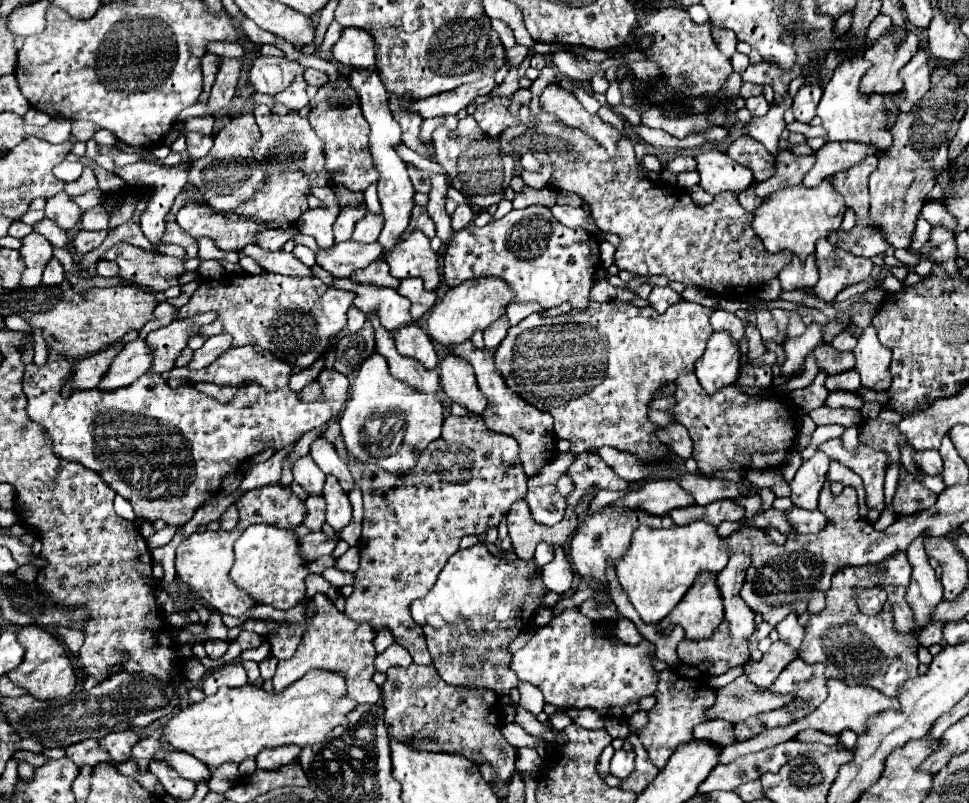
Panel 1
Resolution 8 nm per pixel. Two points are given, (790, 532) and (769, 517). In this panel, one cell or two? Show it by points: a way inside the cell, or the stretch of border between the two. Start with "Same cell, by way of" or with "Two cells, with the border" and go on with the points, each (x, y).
Same cell, by way of (780, 521)

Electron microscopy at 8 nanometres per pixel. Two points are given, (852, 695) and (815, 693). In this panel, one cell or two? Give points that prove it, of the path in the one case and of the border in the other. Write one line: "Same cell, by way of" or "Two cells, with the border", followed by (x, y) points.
Two cells, with the border (794, 721), (802, 720), (811, 712), (817, 710), (817, 708), (819, 708), (819, 706), (827, 699), (827, 679)

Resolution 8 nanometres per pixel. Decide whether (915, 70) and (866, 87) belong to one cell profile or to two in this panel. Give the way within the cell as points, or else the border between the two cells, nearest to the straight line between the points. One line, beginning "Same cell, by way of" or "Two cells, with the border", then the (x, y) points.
Two cells, with the border (898, 94), (904, 86), (900, 71), (911, 61), (911, 58), (915, 56), (922, 46)

